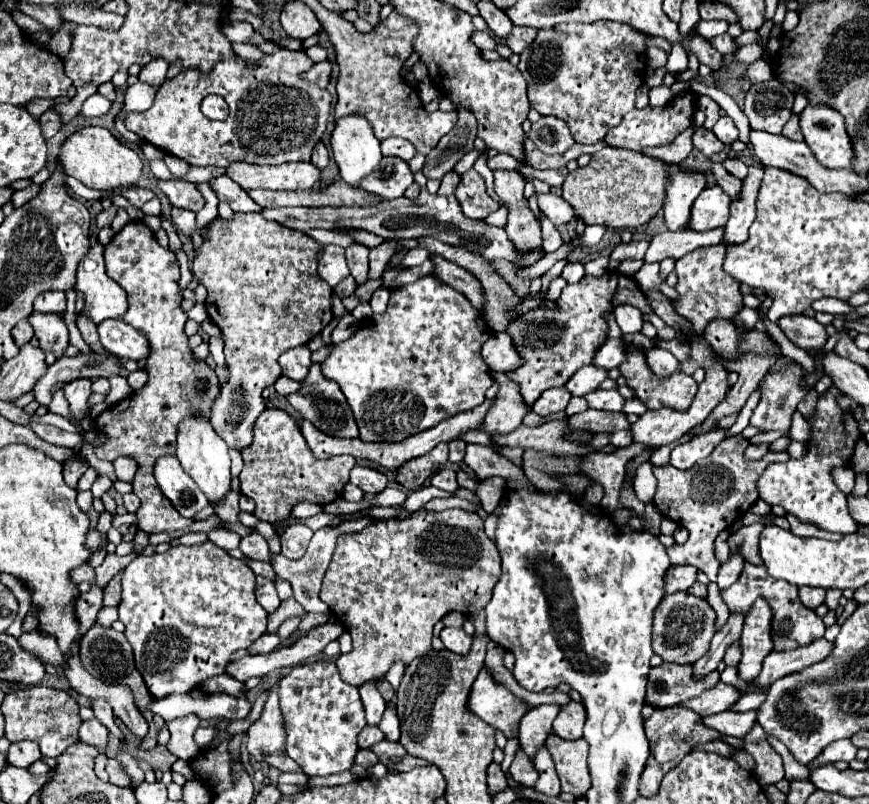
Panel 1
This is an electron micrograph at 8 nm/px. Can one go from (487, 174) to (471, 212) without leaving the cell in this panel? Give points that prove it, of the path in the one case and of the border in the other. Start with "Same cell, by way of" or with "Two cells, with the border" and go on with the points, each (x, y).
Two cells, with the border (473, 168), (485, 179), (487, 193), (500, 206)

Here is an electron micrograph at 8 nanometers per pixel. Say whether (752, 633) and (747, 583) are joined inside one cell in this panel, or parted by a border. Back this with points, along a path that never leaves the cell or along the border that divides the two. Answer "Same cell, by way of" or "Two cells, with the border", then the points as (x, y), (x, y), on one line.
Two cells, with the border (744, 616), (747, 616), (747, 613), (749, 613), (758, 600), (765, 600), (769, 604), (772, 611), (772, 651)

